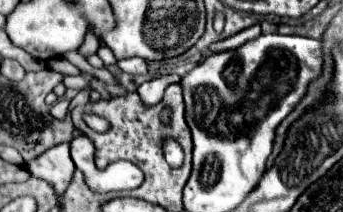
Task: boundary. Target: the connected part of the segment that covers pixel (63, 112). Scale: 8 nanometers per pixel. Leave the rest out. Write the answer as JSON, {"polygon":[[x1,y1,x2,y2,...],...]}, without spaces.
{"polygon":[[62,98,61,101,58,100,51,108,50,114,58,120,63,120,68,114,70,102,71,100,66,98]]}

